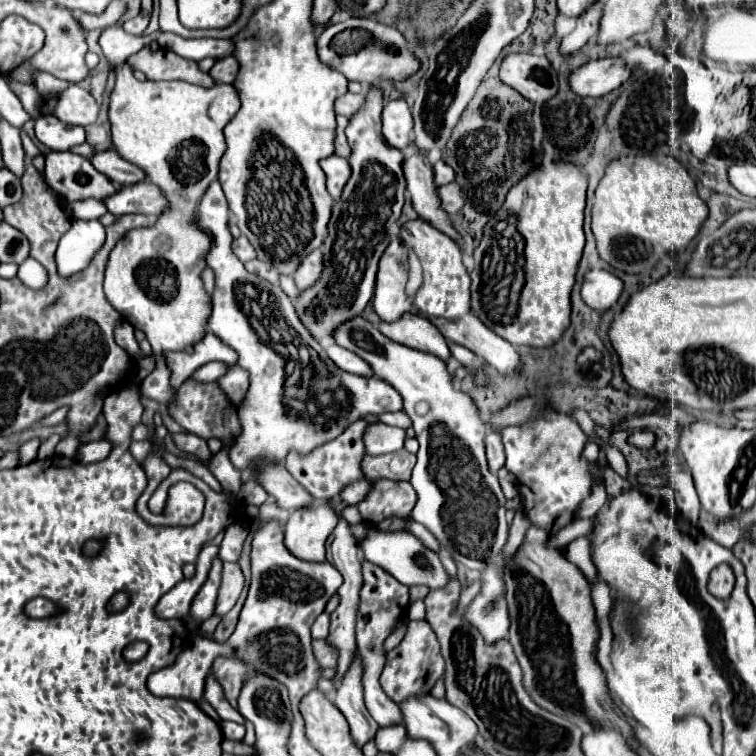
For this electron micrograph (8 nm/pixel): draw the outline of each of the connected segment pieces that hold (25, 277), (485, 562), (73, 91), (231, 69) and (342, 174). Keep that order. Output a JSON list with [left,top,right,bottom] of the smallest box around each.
[[18,257,48,291],[332,317,510,643],[54,85,100,125],[210,57,240,83],[320,155,352,201]]

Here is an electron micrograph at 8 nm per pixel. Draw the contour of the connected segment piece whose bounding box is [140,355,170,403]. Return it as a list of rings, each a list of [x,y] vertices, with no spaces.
[[[156,355],[156,369],[140,383],[140,395],[142,397],[150,397],[150,399],[154,399],[158,403],[164,403],[168,377],[170,377],[170,371],[164,365],[162,355]]]

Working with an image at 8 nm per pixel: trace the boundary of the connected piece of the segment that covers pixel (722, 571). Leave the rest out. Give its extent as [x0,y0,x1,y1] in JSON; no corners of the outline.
[708,565,734,597]

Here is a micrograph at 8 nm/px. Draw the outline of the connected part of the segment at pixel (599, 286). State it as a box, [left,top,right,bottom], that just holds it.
[582,269,624,311]

